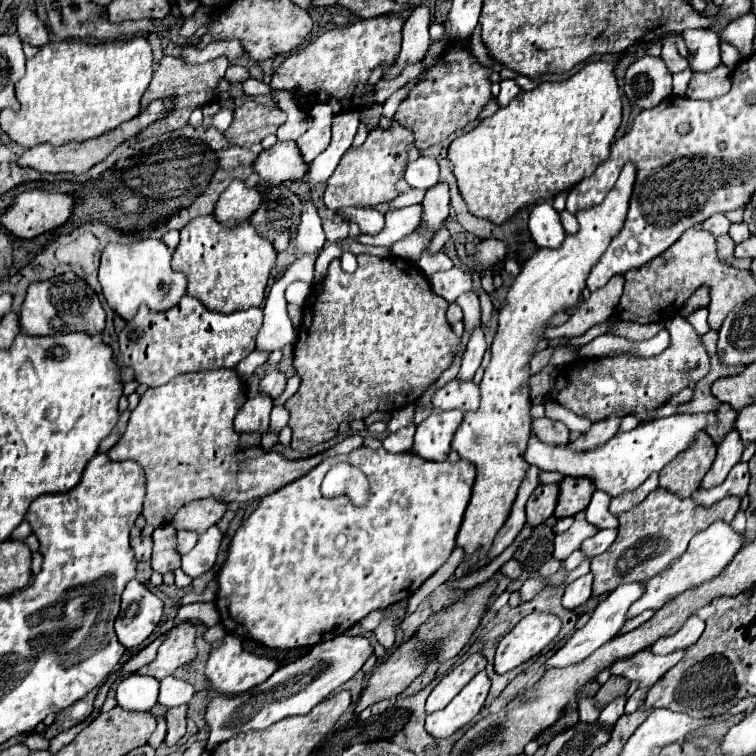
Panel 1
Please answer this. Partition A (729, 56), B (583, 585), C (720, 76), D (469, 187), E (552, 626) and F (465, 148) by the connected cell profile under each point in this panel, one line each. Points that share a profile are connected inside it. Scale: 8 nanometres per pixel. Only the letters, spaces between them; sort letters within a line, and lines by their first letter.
A
B
C
D F
E

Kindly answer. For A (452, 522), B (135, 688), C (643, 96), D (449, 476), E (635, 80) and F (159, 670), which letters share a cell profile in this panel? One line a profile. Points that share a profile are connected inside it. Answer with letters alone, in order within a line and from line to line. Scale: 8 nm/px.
A D
B
C E
F

